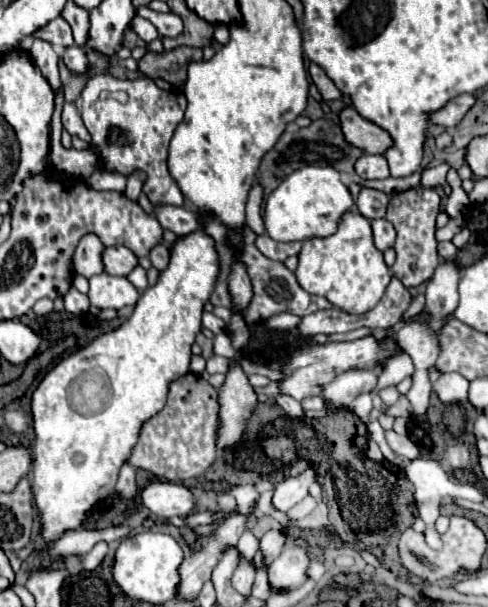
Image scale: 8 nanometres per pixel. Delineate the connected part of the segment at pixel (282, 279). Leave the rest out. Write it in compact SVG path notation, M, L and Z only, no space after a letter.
M249 227L243 229L243 239L245 239L245 247L241 251L241 261L245 263L247 271L249 271L249 277L253 281L253 301L245 313L245 319L249 323L255 323L255 321L265 321L267 317L271 315L277 315L277 313L293 313L297 317L303 317L303 315L309 315L313 311L319 311L319 309L325 309L325 307L331 307L331 303L323 297L317 297L317 295L309 295L305 289L299 287L297 279L295 279L295 273L289 271L283 263L279 261L271 261L267 259L261 251L257 251L253 239L257 235L253 231L249 231Z

